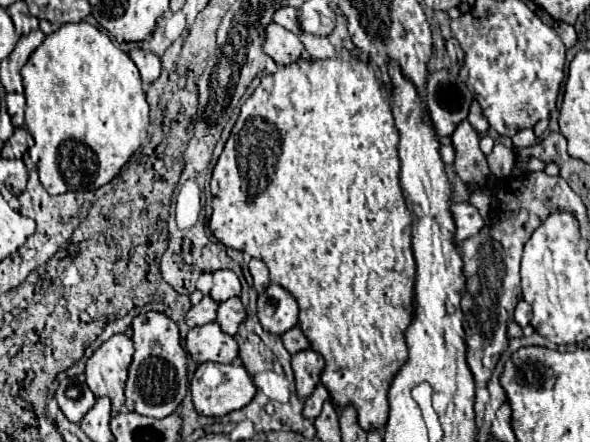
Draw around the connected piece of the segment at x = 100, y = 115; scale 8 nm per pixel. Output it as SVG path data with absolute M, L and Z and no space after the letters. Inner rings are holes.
M87 21L65 23L33 51L21 69L25 87L25 125L39 149L37 171L51 195L65 191L95 191L109 183L129 157L139 149L149 129L149 105L141 89L139 69L125 51L103 31Z

